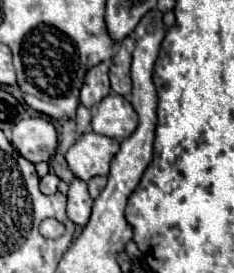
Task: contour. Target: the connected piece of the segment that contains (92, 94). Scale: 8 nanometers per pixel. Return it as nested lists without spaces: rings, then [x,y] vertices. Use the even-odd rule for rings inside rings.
[[[104,63],[98,67],[92,67],[86,73],[84,87],[80,91],[82,105],[92,109],[96,103],[100,103],[110,93],[112,93],[112,89],[110,89],[110,81],[108,81],[108,67]]]

